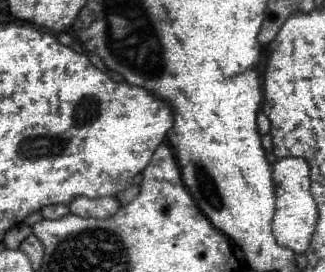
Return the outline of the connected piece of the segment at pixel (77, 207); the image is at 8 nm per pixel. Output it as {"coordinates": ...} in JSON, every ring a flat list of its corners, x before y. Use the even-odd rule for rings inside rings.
{"coordinates":[[78,196,70,204,70,212,76,216,94,216,94,218,106,218,114,216,120,208,120,202,116,196,106,196,106,198,86,198]]}

